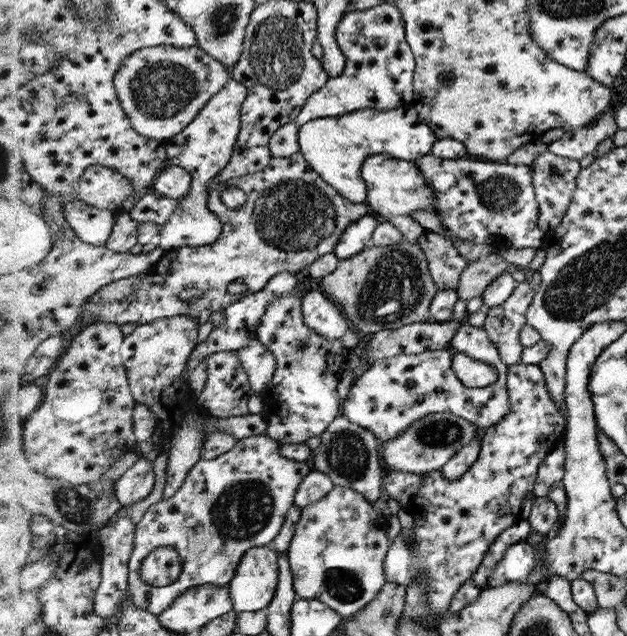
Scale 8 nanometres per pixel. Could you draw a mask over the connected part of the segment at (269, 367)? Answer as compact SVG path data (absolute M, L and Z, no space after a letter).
M253 338L246 348L236 350L241 354L242 362L250 373L252 390L257 394L265 391L273 380L277 368L276 357L257 338Z

